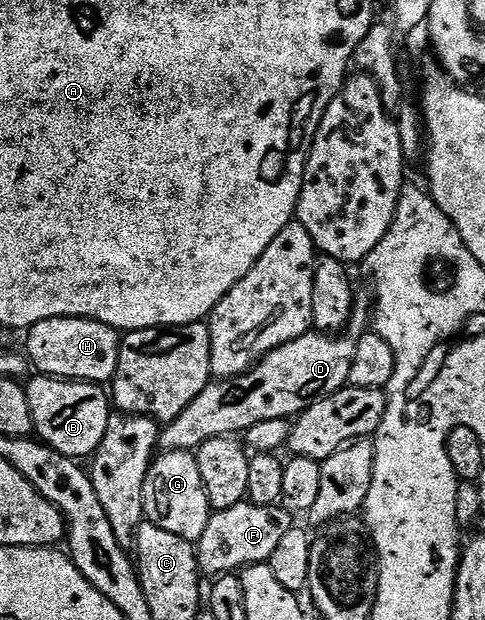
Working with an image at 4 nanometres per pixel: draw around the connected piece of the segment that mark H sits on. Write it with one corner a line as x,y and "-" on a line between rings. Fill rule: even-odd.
85,317
46,319
42,323
34,323
34,327
26,331
25,337
28,337
24,341
25,347
28,348
26,357
37,374
59,377
61,381
91,381
94,385
104,385
116,376
121,334
106,323
98,323

